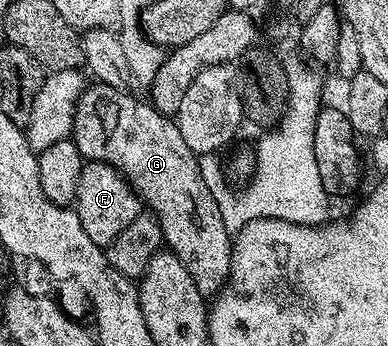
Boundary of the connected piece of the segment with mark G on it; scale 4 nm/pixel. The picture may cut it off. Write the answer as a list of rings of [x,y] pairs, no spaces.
[[[108,84],[92,85],[84,87],[75,106],[73,139],[77,150],[84,161],[105,162],[130,182],[140,201],[159,220],[166,247],[181,258],[181,266],[189,270],[197,290],[204,298],[218,296],[231,272],[233,236],[225,226],[225,218],[221,218],[217,198],[201,178],[199,156],[189,150],[174,119],[163,116],[151,103],[142,104]]]

